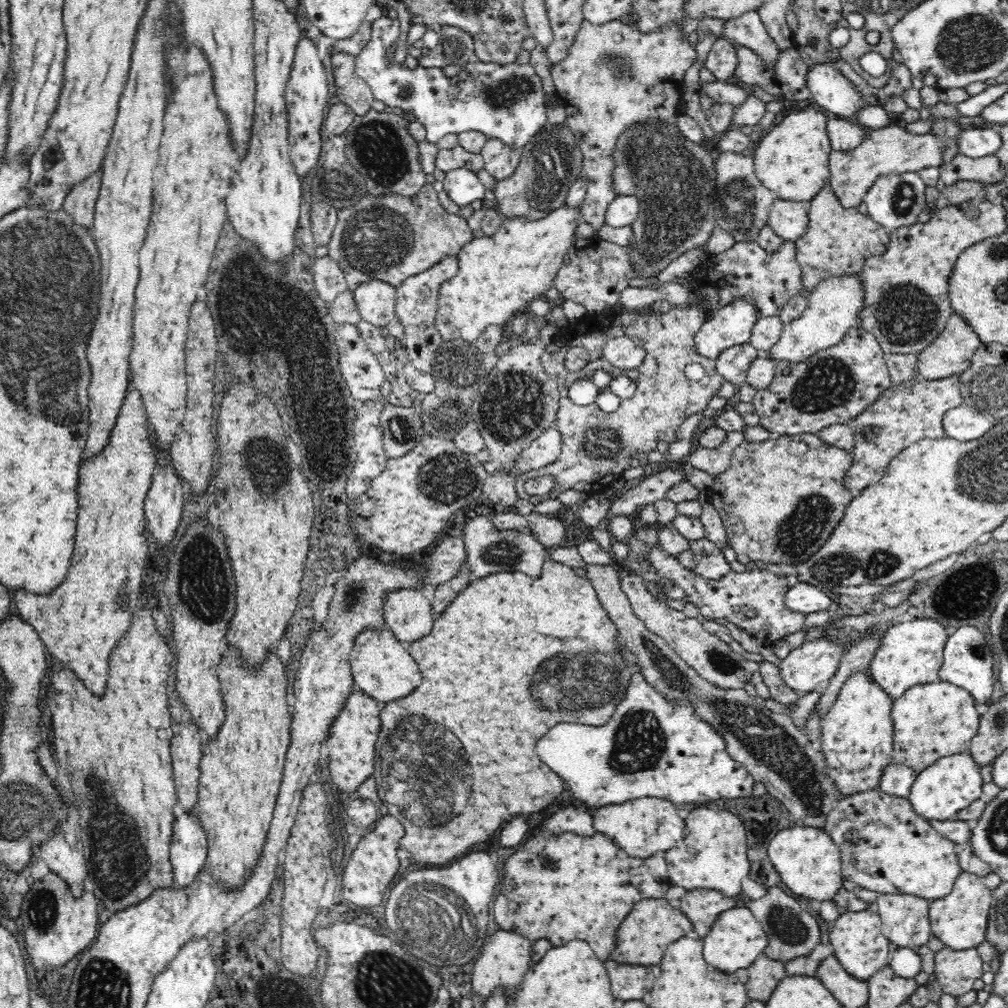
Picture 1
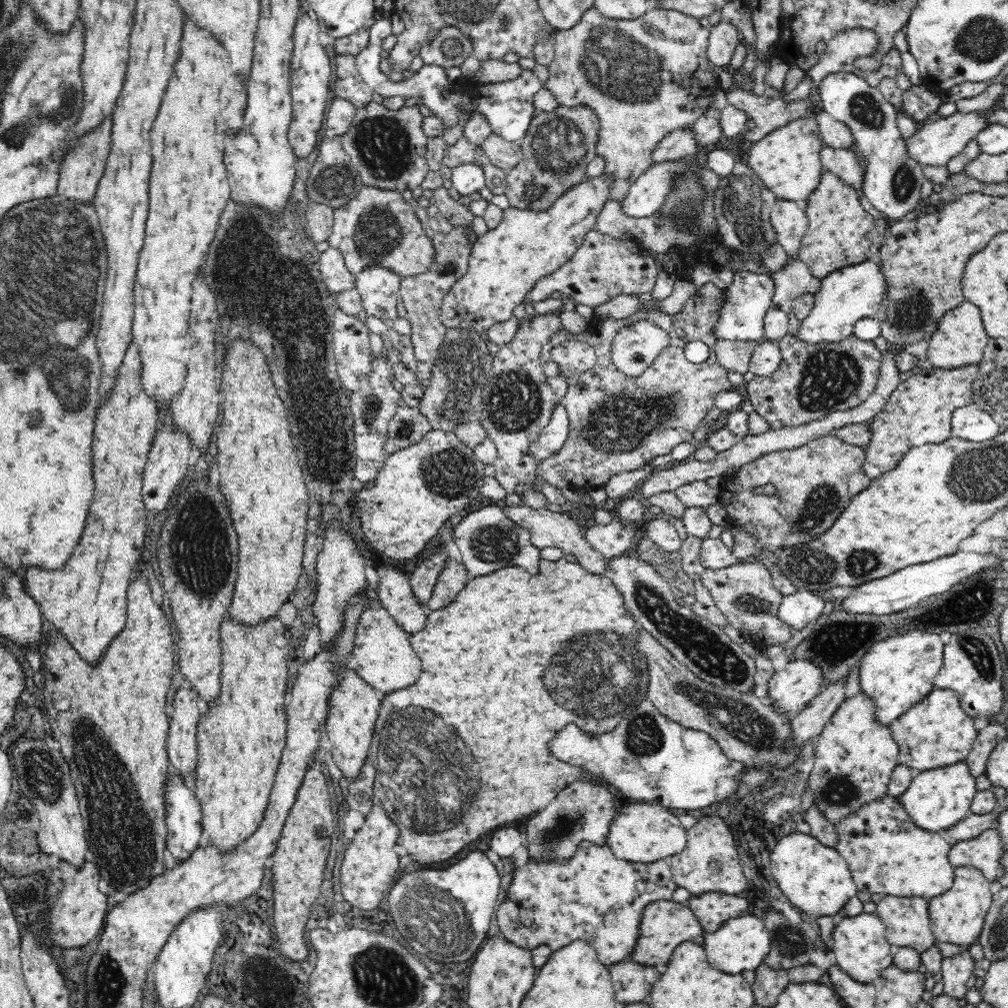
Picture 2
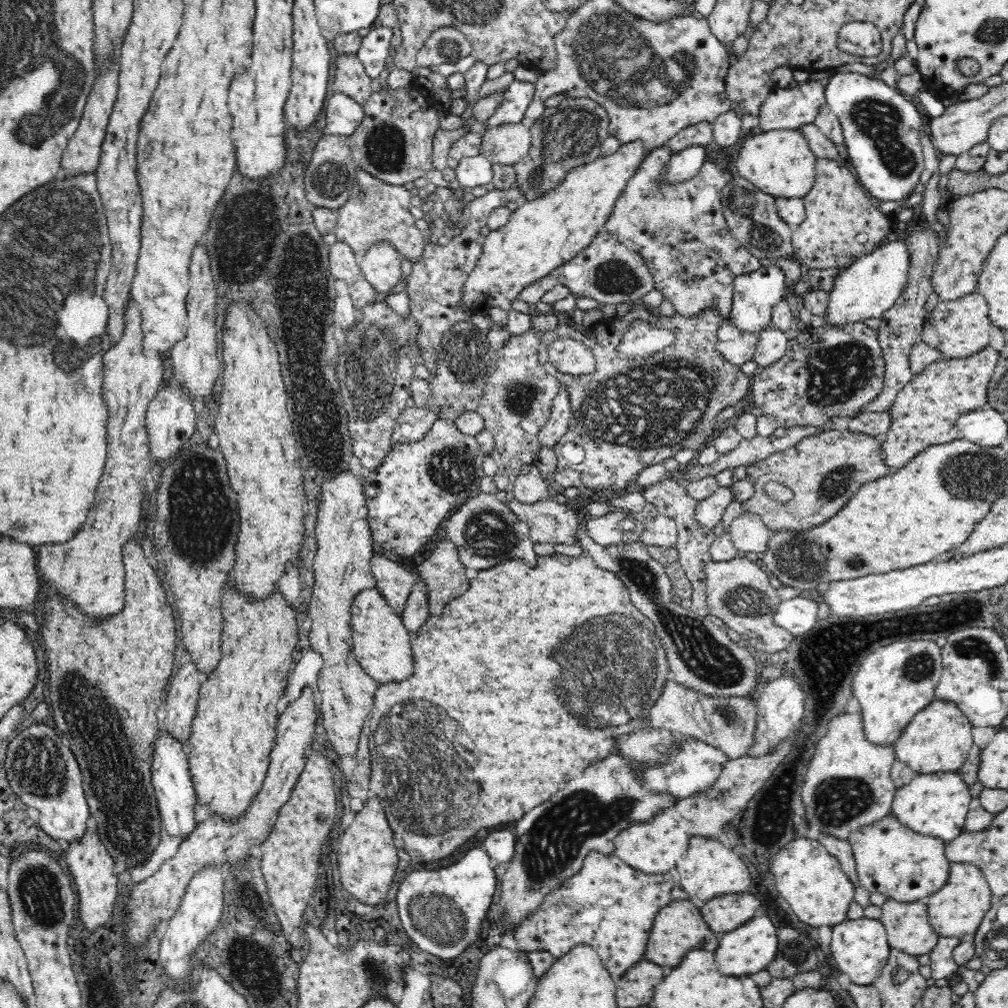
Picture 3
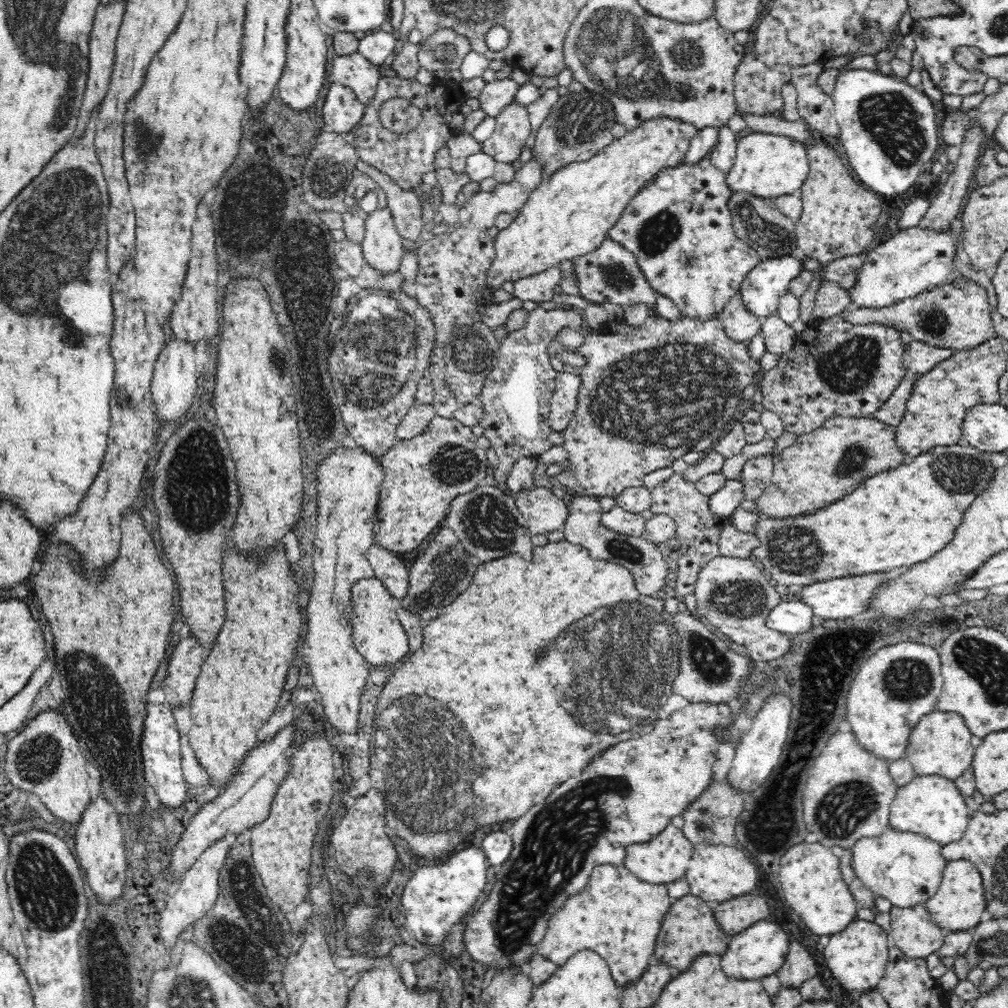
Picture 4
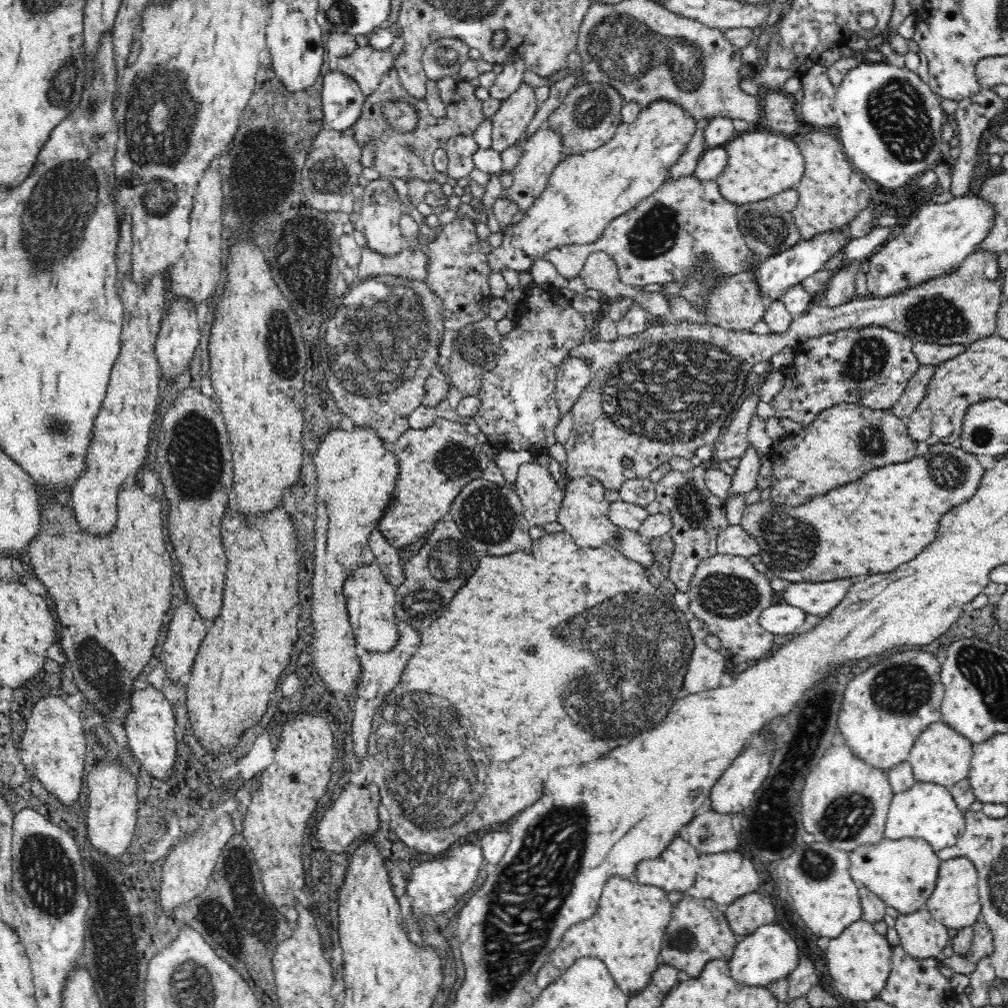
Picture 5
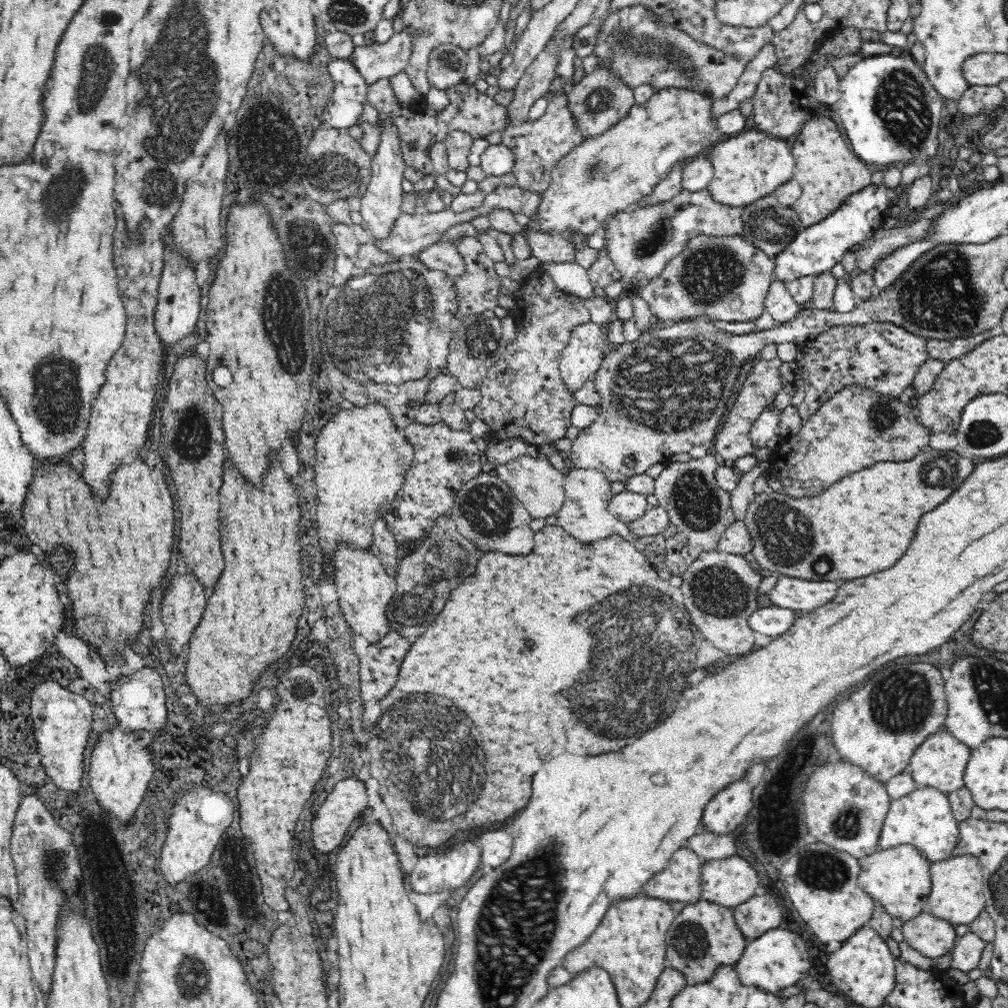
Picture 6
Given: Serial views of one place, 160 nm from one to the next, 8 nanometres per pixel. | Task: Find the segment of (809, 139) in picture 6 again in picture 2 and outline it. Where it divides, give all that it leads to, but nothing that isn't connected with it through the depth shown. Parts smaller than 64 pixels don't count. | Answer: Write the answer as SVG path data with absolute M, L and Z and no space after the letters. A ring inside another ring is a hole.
M823 169L820 174L820 182L807 198L805 212L809 225L801 239L798 259L805 262L817 278L824 279L836 270L869 259L885 244L885 234L889 229L885 218L878 219L868 214L860 204L856 187L830 169Z

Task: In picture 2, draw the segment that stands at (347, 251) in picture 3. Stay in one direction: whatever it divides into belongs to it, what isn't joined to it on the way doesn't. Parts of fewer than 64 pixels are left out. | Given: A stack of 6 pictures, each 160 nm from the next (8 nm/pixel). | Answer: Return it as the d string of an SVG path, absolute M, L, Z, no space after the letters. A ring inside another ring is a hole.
M330 246L326 251L321 252L320 268L329 292L342 294L355 287L356 277L347 268L340 249Z

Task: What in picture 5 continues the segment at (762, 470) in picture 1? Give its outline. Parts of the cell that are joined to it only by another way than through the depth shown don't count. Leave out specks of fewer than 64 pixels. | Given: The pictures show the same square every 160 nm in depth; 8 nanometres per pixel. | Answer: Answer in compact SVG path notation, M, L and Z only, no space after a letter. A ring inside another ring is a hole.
M857 402L836 403L819 412L816 418L808 426L803 427L801 433L794 439L791 440L785 436L777 443L774 450L778 452L779 458L776 458L776 453L772 458L770 499L778 504L803 505L814 496L828 492L832 486L852 482L852 478L860 478L860 474L876 466L913 459L916 456L916 446L918 441L908 433L906 419L896 415L894 411L874 409Z

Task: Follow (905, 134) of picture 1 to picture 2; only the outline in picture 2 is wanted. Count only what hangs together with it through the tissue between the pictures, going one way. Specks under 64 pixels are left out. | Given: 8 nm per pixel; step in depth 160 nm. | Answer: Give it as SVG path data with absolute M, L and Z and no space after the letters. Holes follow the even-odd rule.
M1004 94L998 96L990 108L985 110L974 110L974 112L959 112L940 118L934 118L932 122L923 122L918 124L918 129L914 135L907 139L908 150L911 151L911 155L916 157L916 161L920 161L922 166L942 166L947 162L964 152L965 148L970 142L976 141L976 136L979 132L982 132L984 128L990 126L990 114L994 110L1004 109ZM823 144L820 147L820 158L826 168L839 174L848 184L854 185L856 190L862 189L864 169L852 148L832 148Z

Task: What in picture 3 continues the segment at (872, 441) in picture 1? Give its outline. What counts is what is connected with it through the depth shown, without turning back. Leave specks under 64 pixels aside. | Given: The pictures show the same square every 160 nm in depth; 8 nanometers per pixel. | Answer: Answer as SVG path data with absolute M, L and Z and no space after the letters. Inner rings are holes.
M986 346L967 357L942 358L928 365L920 374L913 375L890 407L892 426L882 437L884 455L891 472L902 468L928 446L960 438L957 420L961 414L987 405L988 388L999 360L1000 351Z

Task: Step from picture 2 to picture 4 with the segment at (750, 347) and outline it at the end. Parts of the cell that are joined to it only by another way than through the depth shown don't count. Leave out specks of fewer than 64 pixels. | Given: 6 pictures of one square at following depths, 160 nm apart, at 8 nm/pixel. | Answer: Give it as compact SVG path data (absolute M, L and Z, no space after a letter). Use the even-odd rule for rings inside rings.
M740 290L732 294L716 318L724 325L726 334L739 342L750 343L754 335L761 332L763 319L748 312Z

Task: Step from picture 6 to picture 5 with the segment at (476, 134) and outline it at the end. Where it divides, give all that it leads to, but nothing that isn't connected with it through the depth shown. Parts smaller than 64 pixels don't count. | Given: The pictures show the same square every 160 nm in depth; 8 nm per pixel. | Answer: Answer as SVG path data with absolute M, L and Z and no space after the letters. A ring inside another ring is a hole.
M395 68L384 74L374 92L365 96L360 118L351 126L350 133L361 146L369 143L376 148L373 167L380 175L403 180L420 178L424 182L431 179L432 184L435 172L433 152L450 137L459 134L472 135L478 126L482 126L488 120L489 116L484 111L483 102L476 98L474 89L470 87L467 80L455 77L444 78L444 80L438 80L436 86L446 108L446 115L440 118L430 114L424 100L414 98L405 90ZM393 101L403 102L415 110L417 121L413 129L400 131L386 121L384 106Z

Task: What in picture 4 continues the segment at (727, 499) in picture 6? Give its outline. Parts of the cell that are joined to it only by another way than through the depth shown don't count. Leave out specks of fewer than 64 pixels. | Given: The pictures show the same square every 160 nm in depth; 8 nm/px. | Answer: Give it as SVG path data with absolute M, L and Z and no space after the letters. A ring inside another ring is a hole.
M672 474L665 482L660 482L651 490L651 510L655 515L668 515L675 522L675 538L680 542L680 556L676 578L676 592L679 598L693 595L697 572L705 562L719 554L718 541L725 518L711 509L711 498L703 495L696 484L685 479L682 474Z

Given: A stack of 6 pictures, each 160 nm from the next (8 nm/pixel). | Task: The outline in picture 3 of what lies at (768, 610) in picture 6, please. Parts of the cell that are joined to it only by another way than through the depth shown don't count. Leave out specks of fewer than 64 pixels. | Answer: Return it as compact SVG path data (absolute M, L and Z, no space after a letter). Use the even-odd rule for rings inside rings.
M794 597L780 602L773 614L773 623L795 638L812 630L818 619L817 612L818 605L814 600Z

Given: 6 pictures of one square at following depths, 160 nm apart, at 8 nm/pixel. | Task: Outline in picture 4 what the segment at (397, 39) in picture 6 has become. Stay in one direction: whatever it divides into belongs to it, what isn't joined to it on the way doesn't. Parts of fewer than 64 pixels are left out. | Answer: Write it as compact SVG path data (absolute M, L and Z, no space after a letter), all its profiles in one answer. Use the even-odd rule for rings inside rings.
M356 51L354 54L334 57L329 79L332 83L340 83L354 89L360 102L367 105L374 100L381 77L380 66Z

